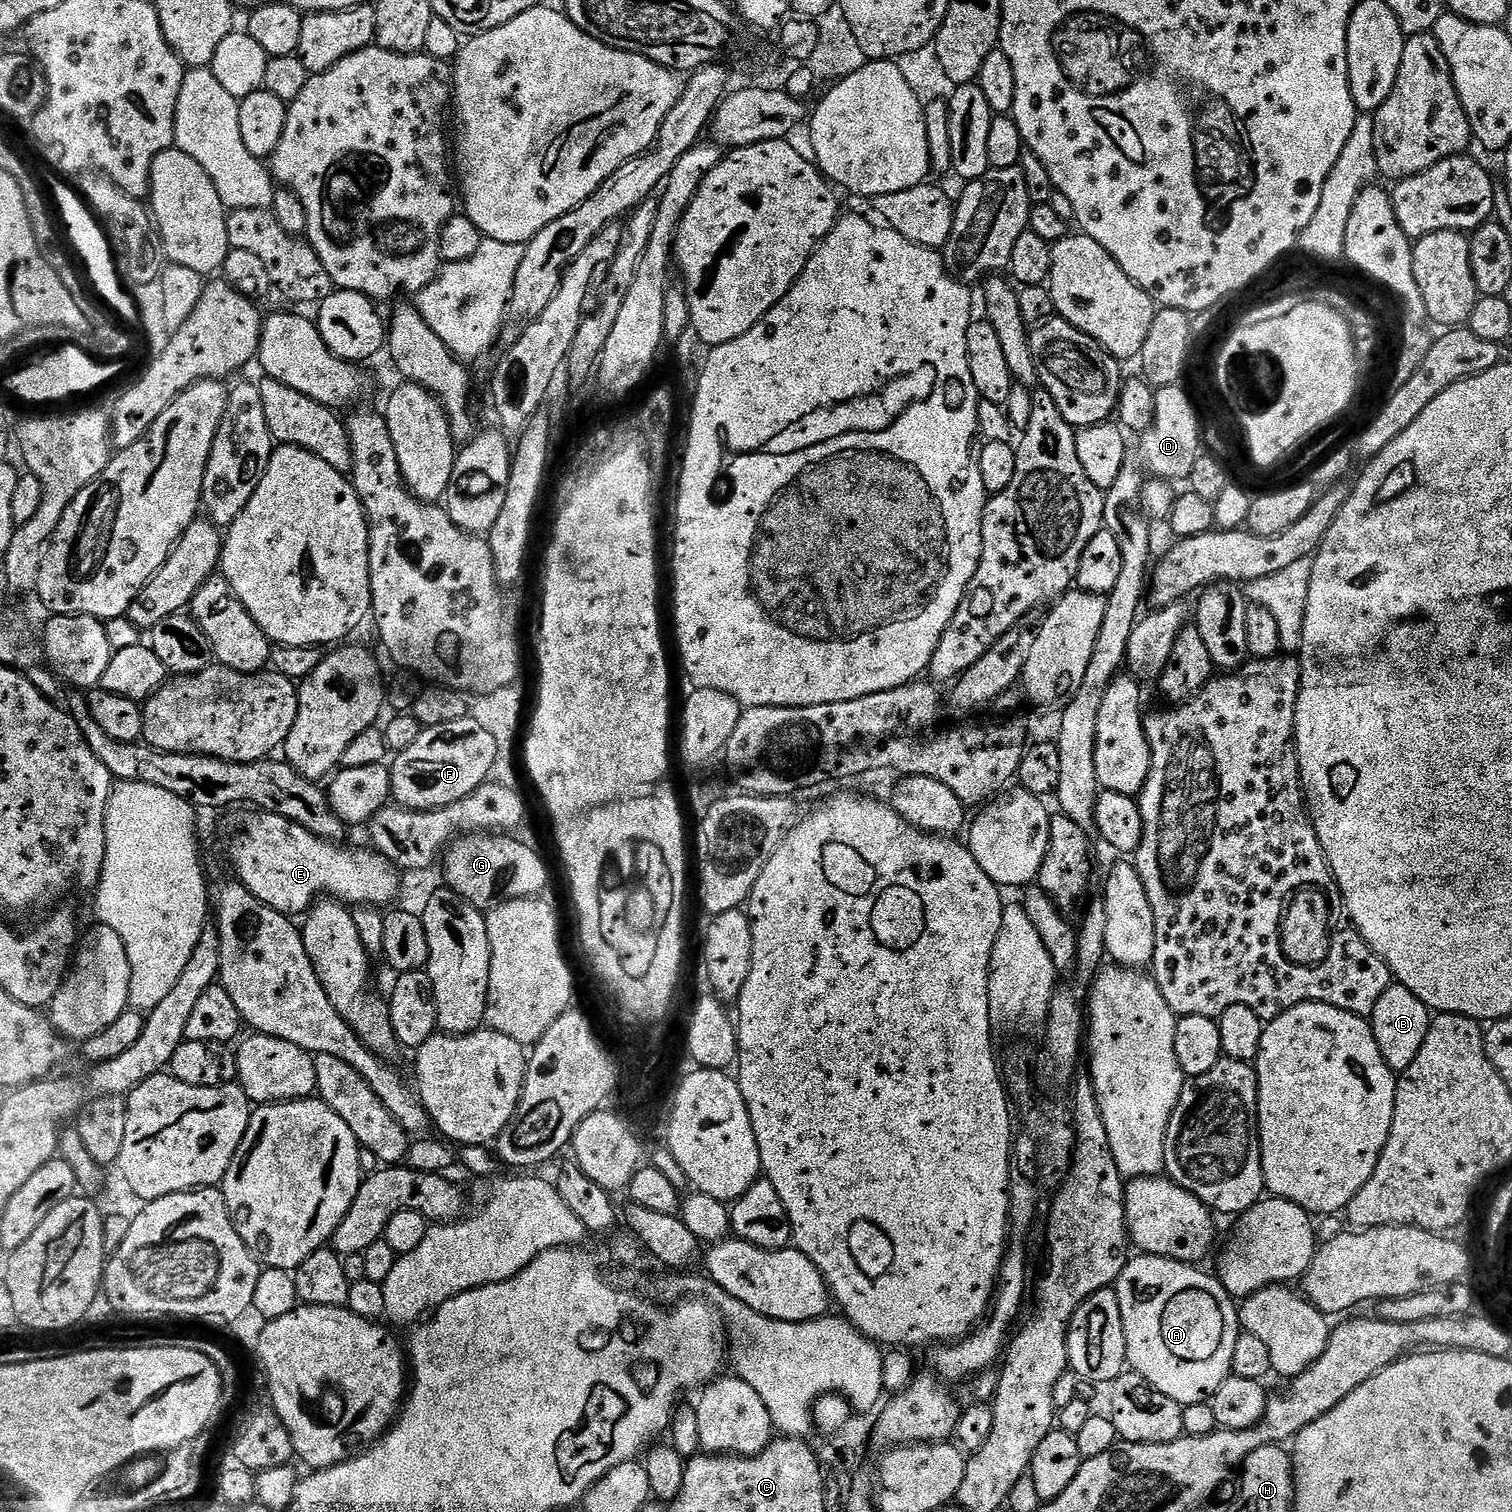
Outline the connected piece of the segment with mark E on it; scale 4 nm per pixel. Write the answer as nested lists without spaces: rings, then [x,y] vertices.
[[[232,810],[228,814],[220,824],[220,836],[228,840],[235,879],[283,916],[303,917],[323,896],[349,906],[385,906],[397,899],[401,873],[371,847],[347,848],[347,843],[323,840],[273,812]]]

